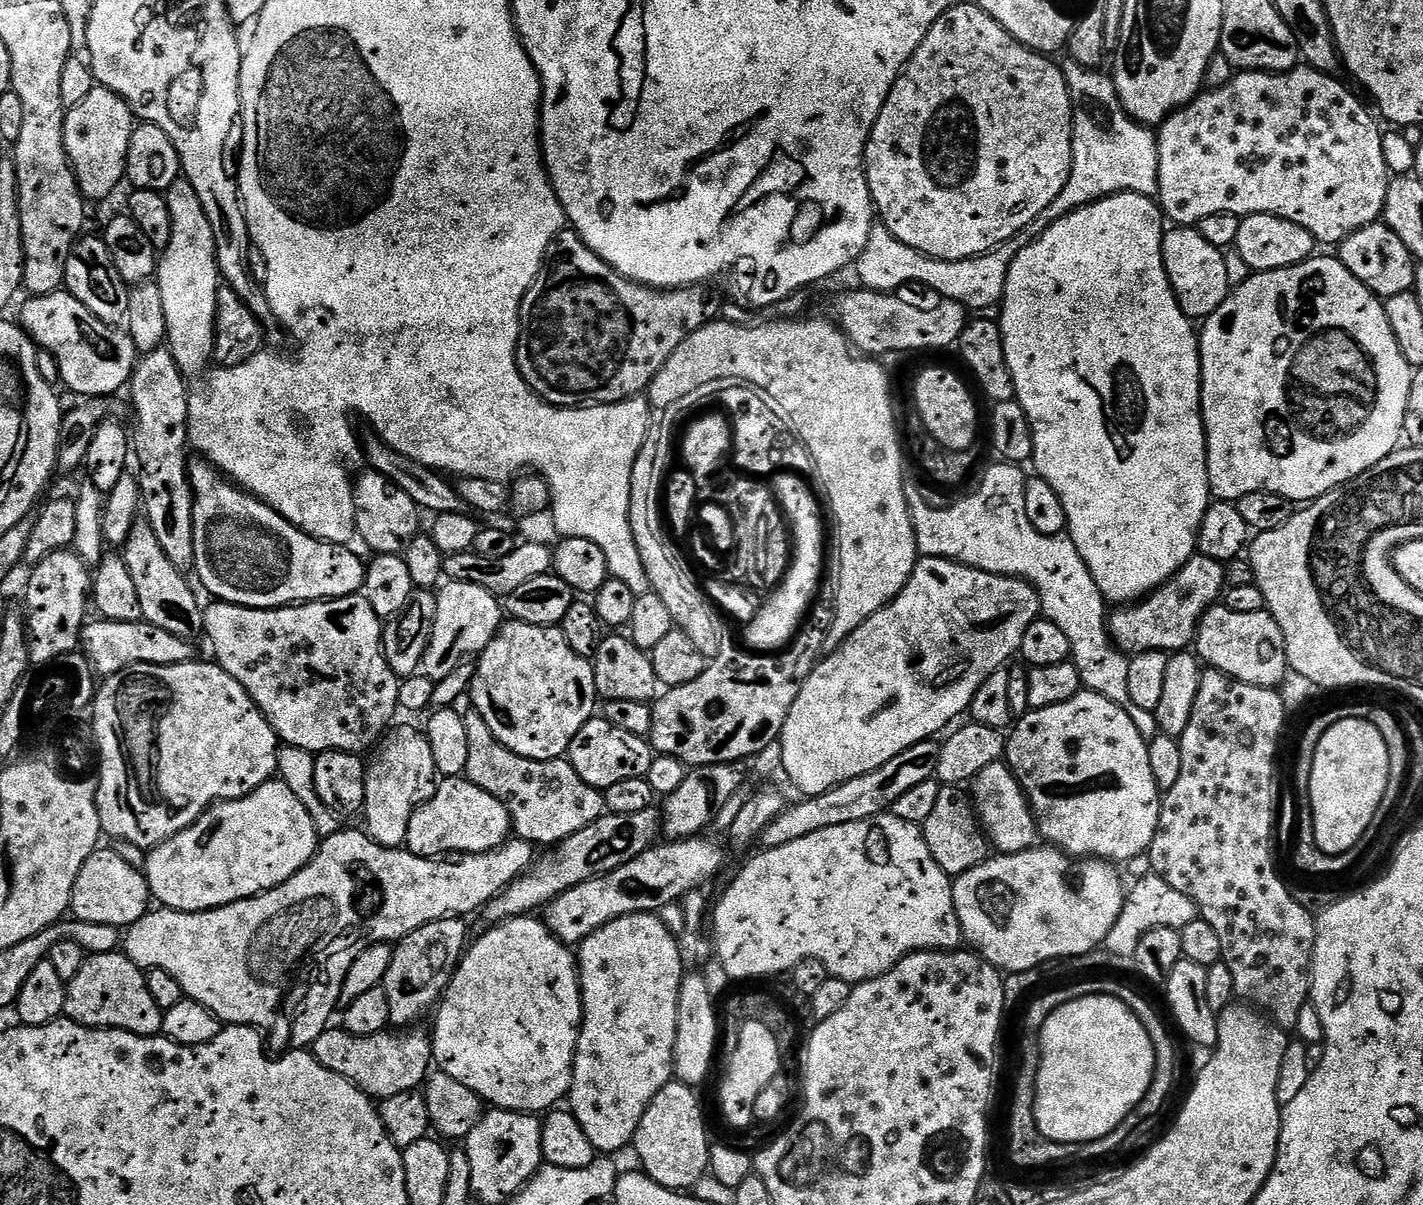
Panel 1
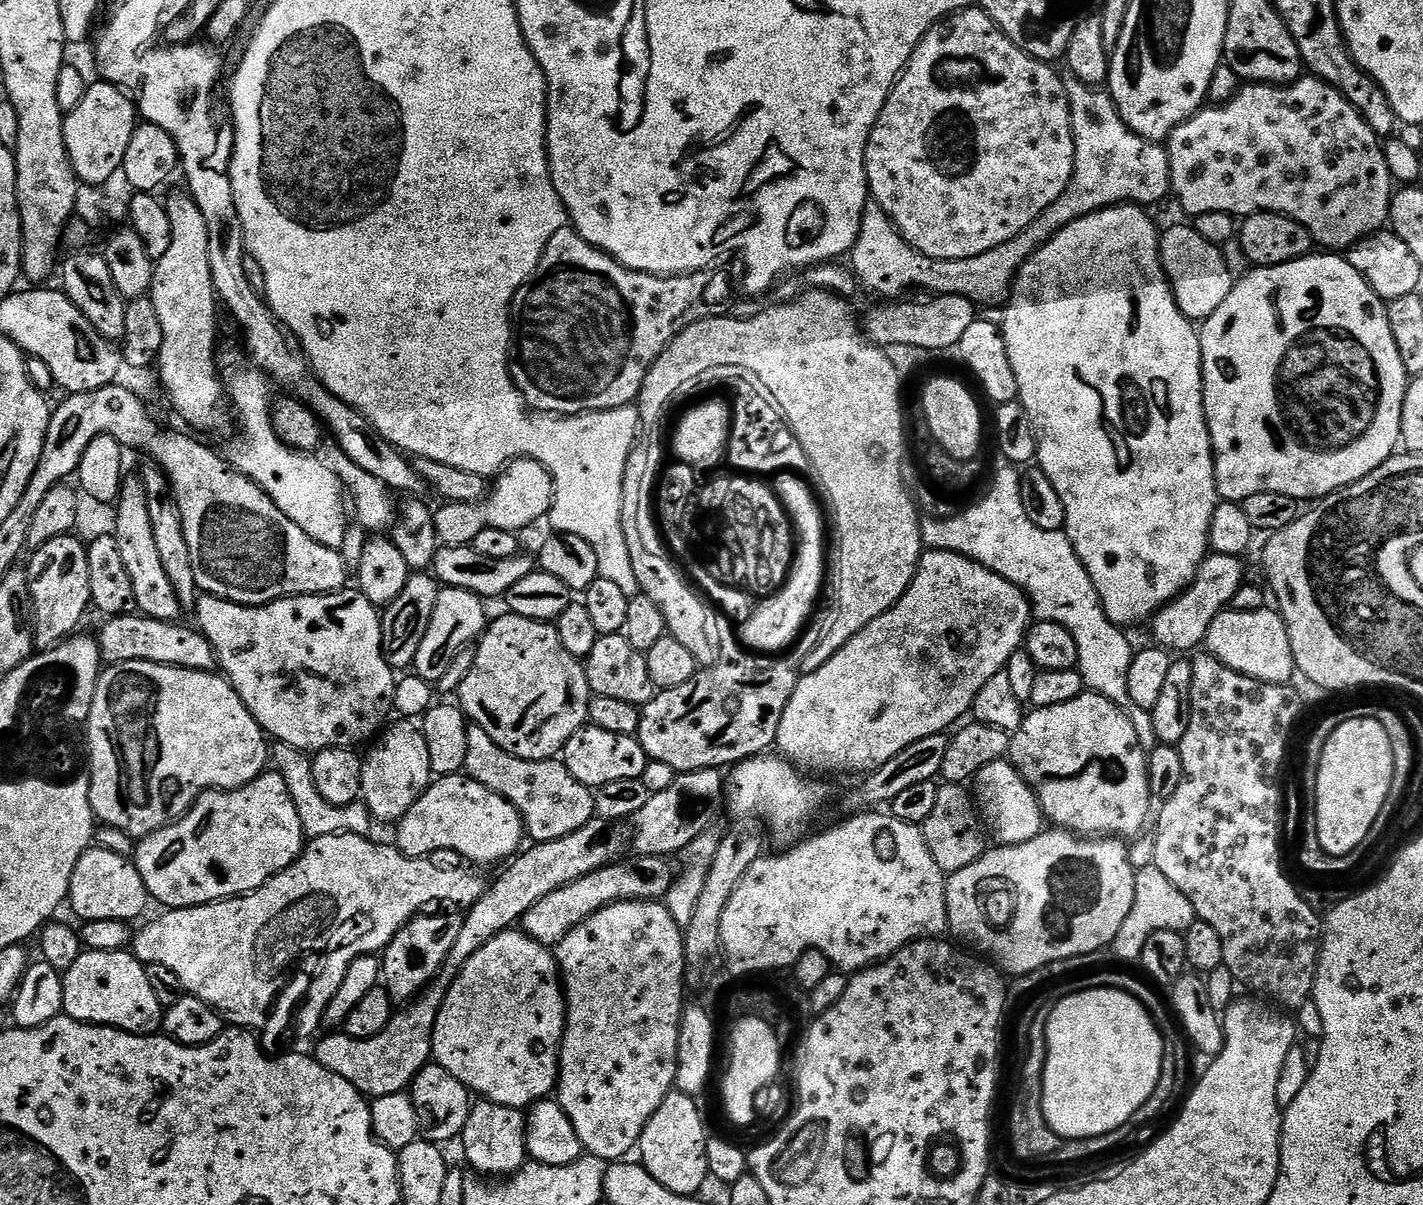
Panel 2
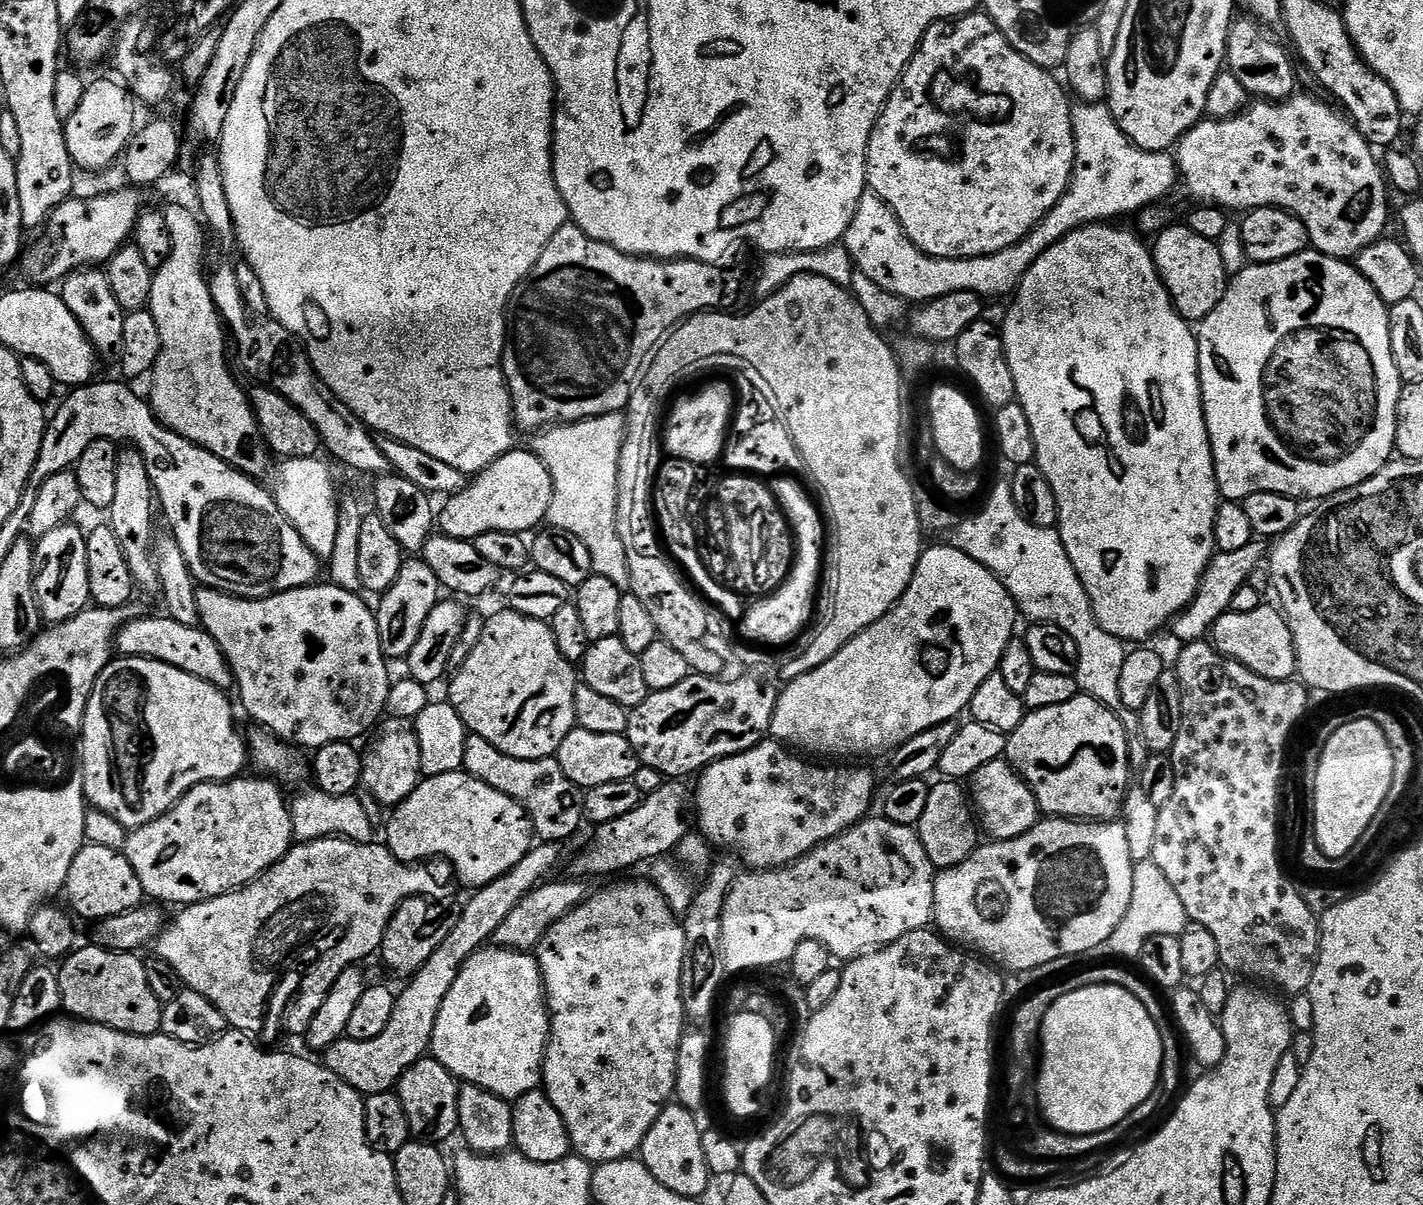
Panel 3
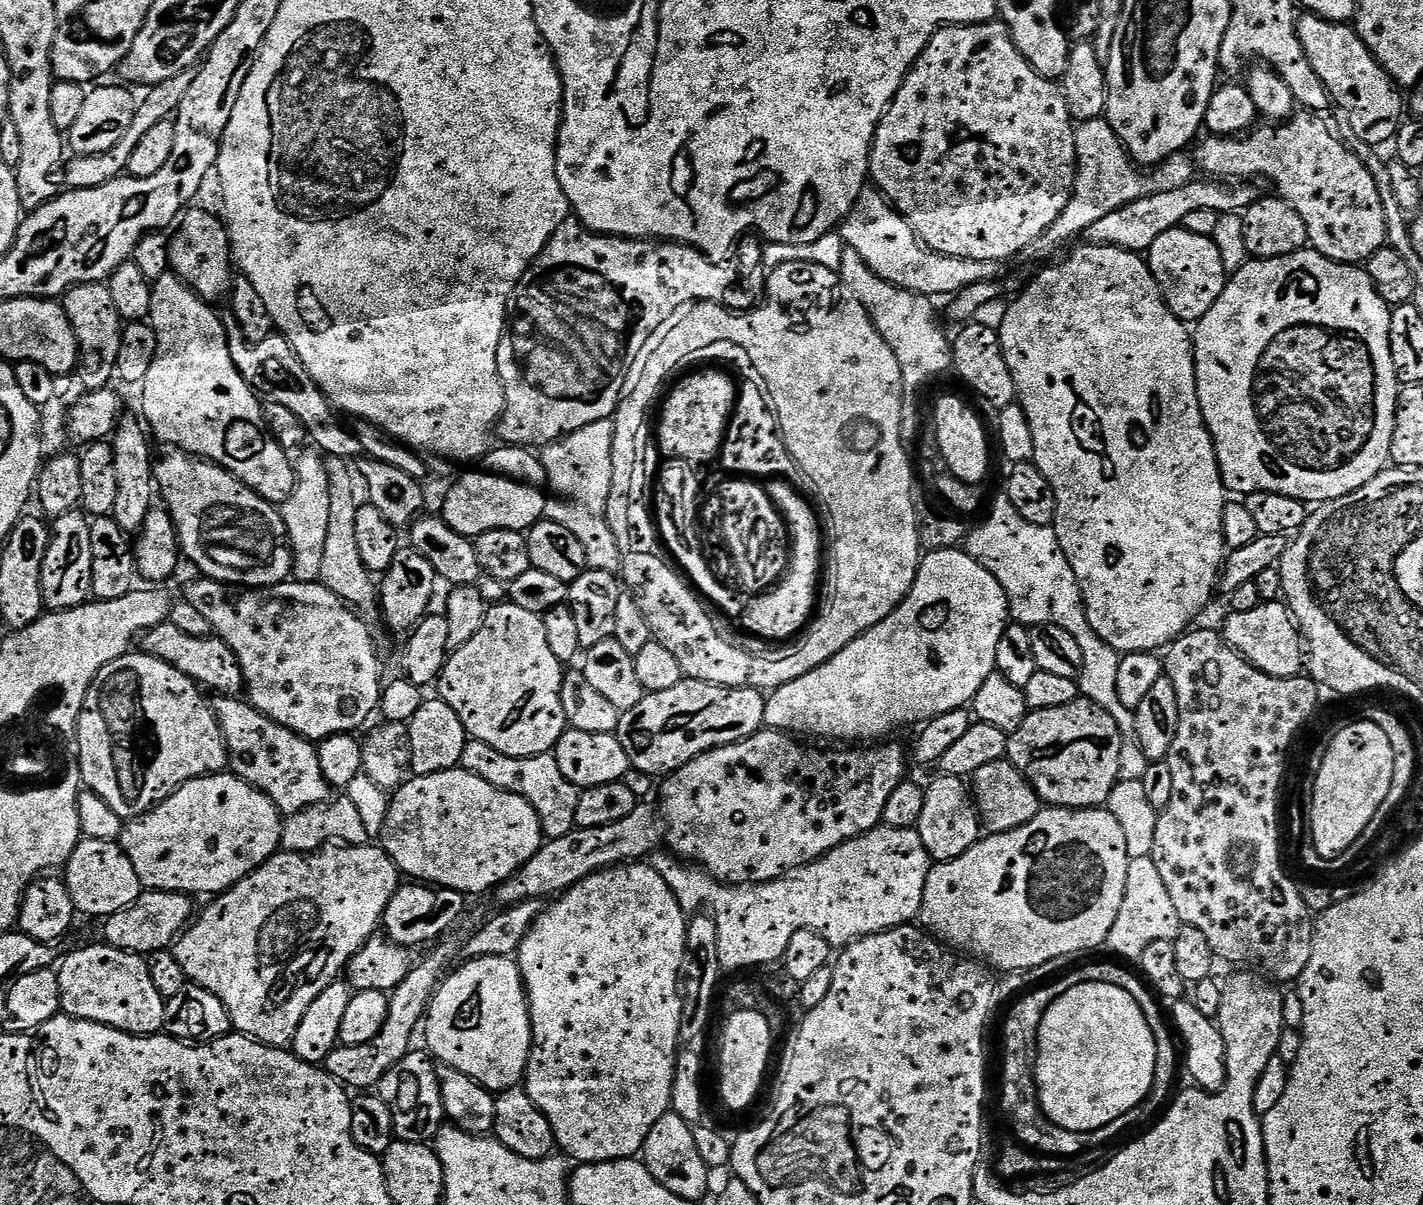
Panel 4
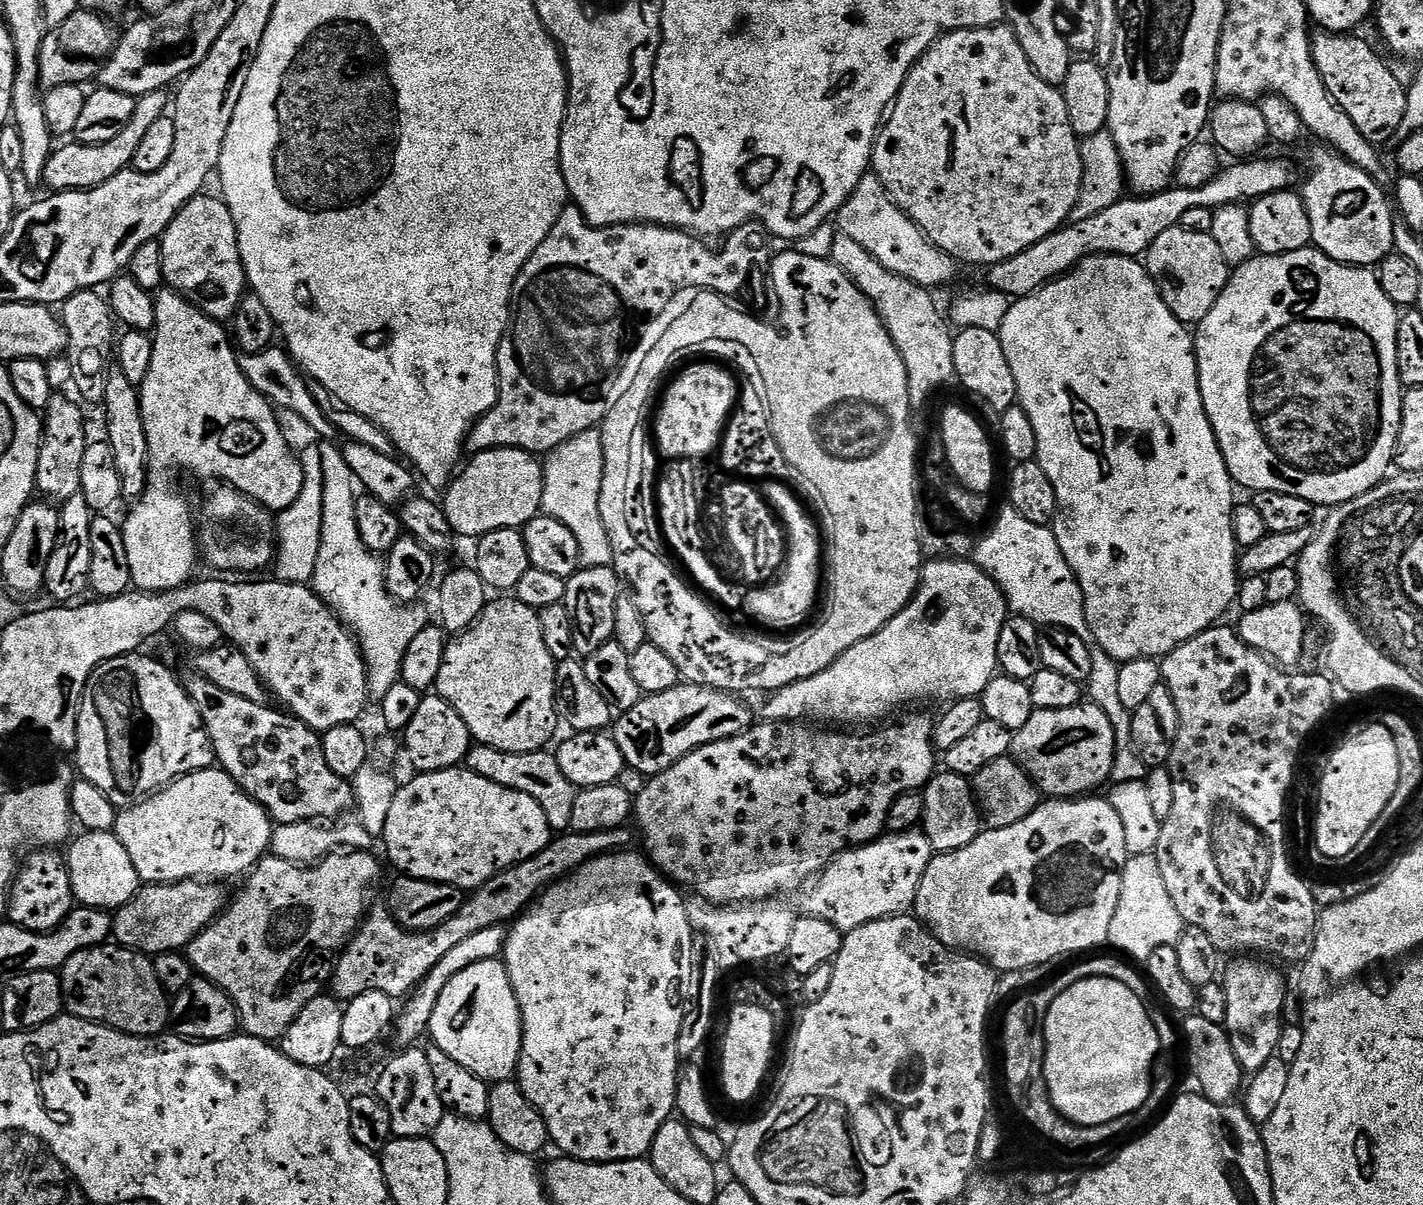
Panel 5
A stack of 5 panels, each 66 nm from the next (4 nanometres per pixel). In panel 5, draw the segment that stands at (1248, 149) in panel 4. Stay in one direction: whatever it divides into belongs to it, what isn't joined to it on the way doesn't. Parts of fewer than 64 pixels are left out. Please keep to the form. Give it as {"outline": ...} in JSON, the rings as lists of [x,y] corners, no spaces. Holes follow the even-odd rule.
{"outline":[[[1327,146],[1312,156],[1312,173],[1302,184],[1304,205],[1310,214],[1312,244],[1339,264],[1376,266],[1394,252],[1394,208],[1374,178]]]}

